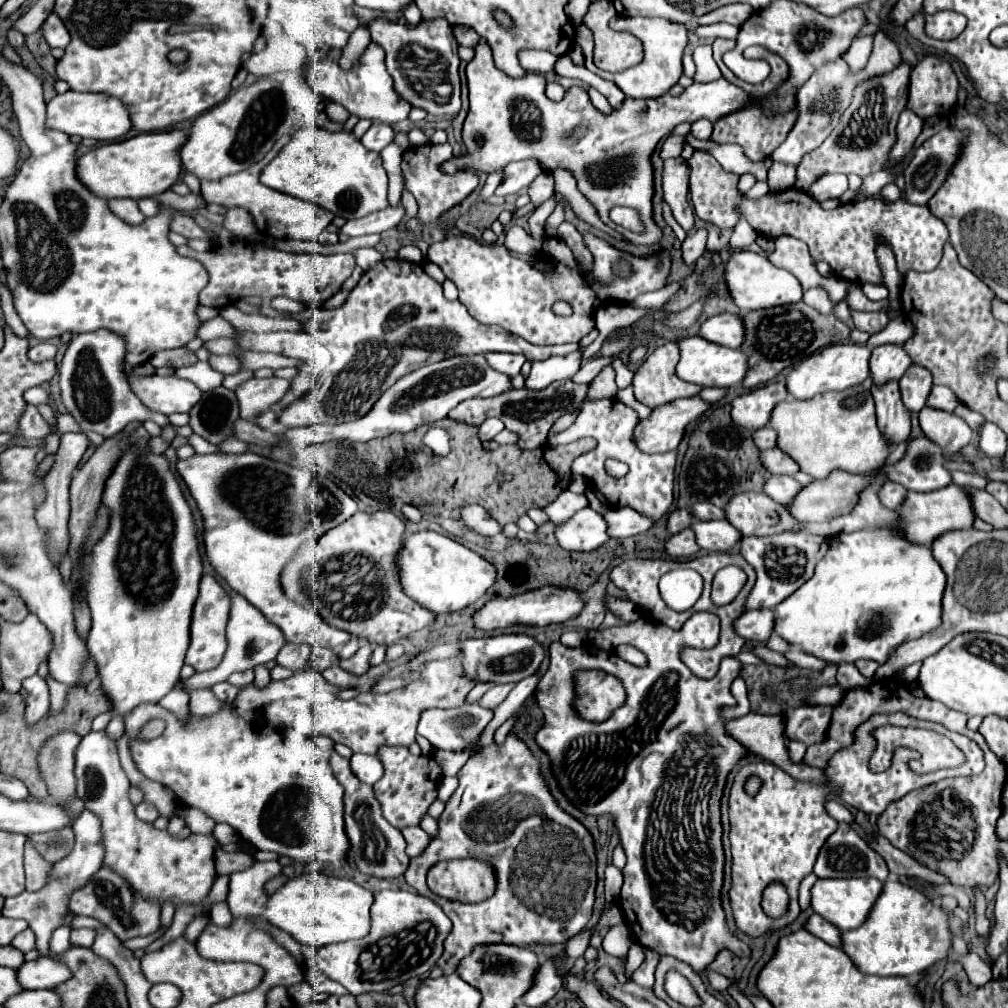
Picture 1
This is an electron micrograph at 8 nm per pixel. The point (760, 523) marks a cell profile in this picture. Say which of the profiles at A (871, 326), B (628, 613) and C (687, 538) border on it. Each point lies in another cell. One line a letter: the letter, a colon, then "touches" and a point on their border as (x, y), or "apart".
A: apart
B: apart
C: apart

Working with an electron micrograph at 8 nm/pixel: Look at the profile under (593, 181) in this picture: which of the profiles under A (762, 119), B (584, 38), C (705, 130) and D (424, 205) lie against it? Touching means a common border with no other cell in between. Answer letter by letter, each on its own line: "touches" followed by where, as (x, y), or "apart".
A: touches (741, 107)
B: touches (646, 97)
C: touches (702, 118)
D: touches (456, 171)

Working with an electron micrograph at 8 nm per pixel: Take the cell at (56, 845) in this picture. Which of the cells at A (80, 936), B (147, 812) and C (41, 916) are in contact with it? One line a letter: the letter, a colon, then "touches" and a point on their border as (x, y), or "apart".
A: apart
B: apart
C: touches (71, 849)

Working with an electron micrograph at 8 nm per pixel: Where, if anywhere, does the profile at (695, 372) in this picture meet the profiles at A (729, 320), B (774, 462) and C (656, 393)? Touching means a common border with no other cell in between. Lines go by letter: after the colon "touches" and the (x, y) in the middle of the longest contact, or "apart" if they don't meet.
A: touches (717, 343)
B: apart
C: touches (675, 369)

